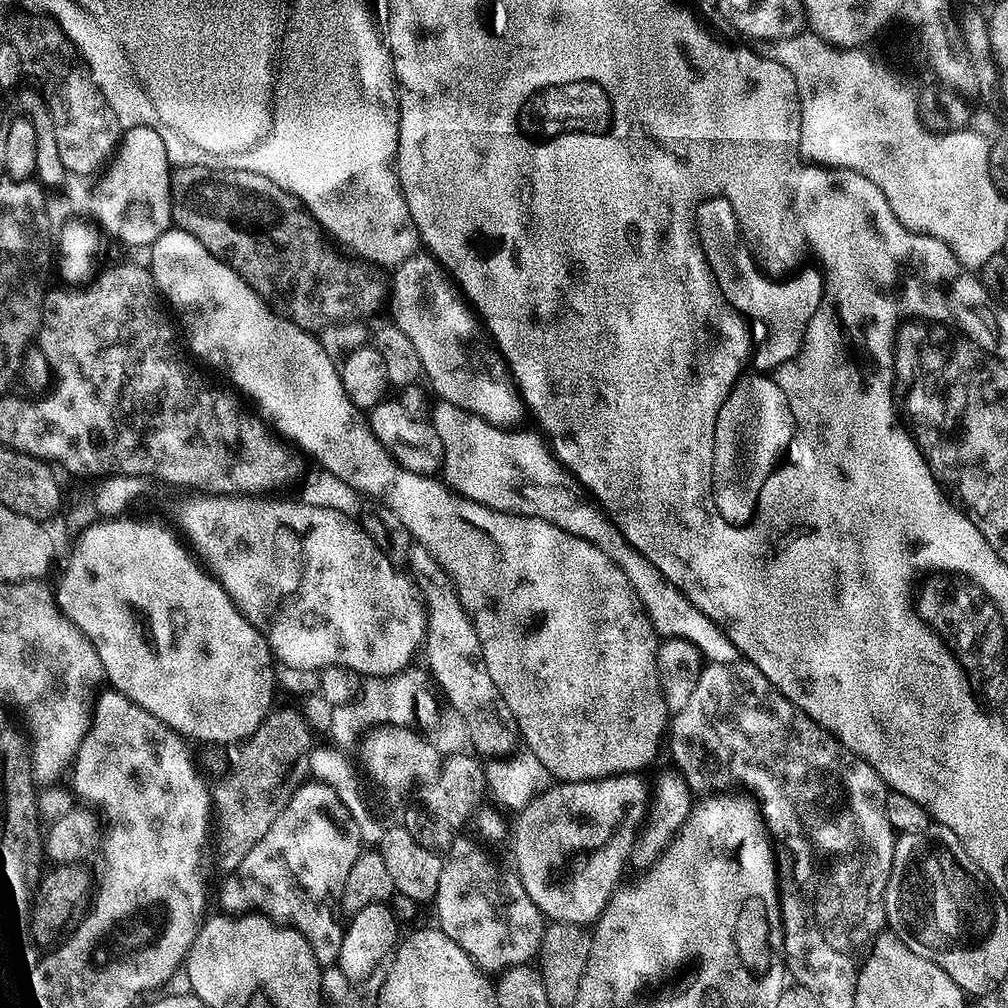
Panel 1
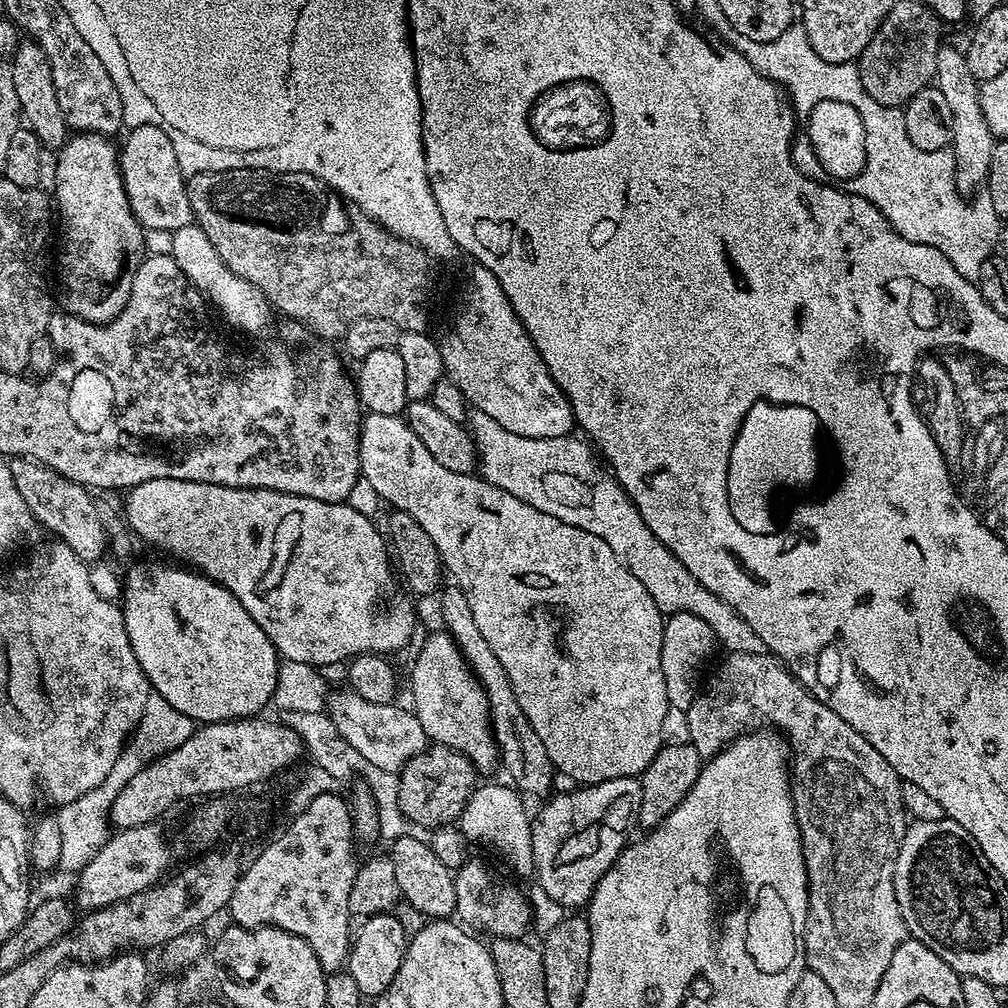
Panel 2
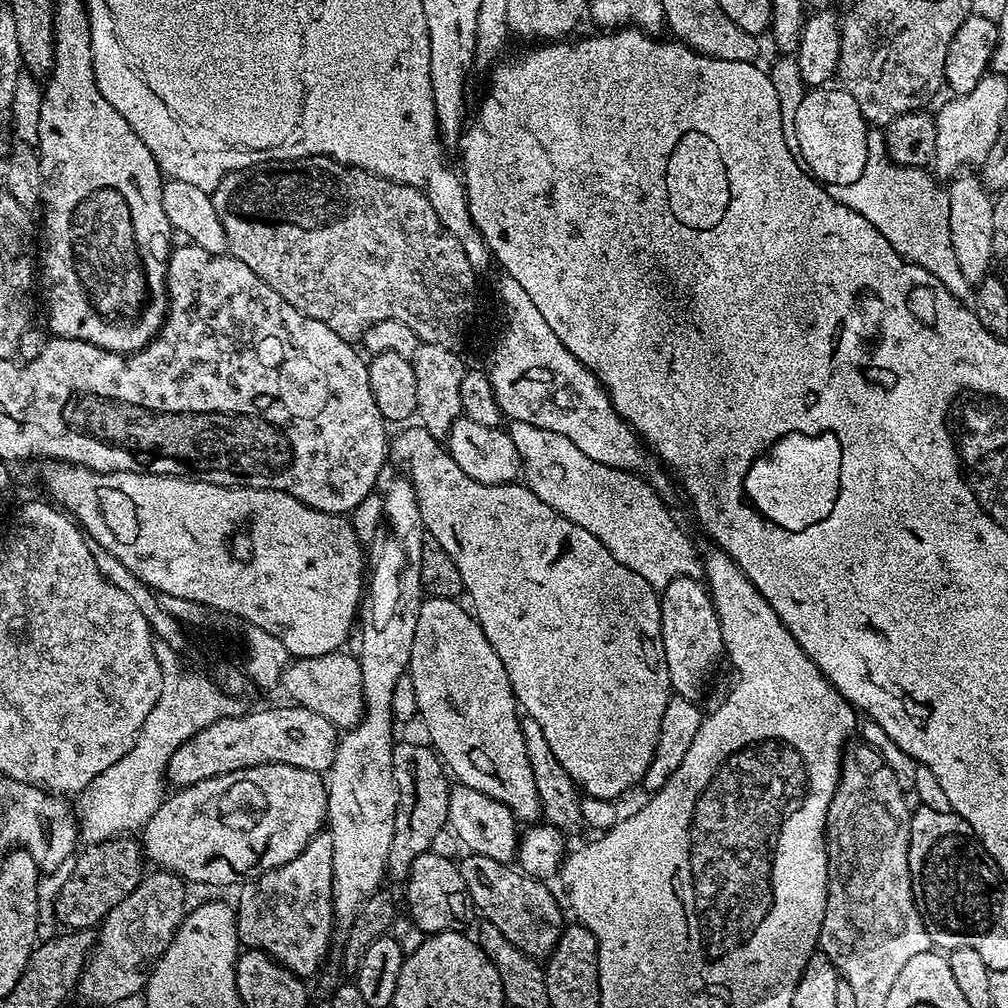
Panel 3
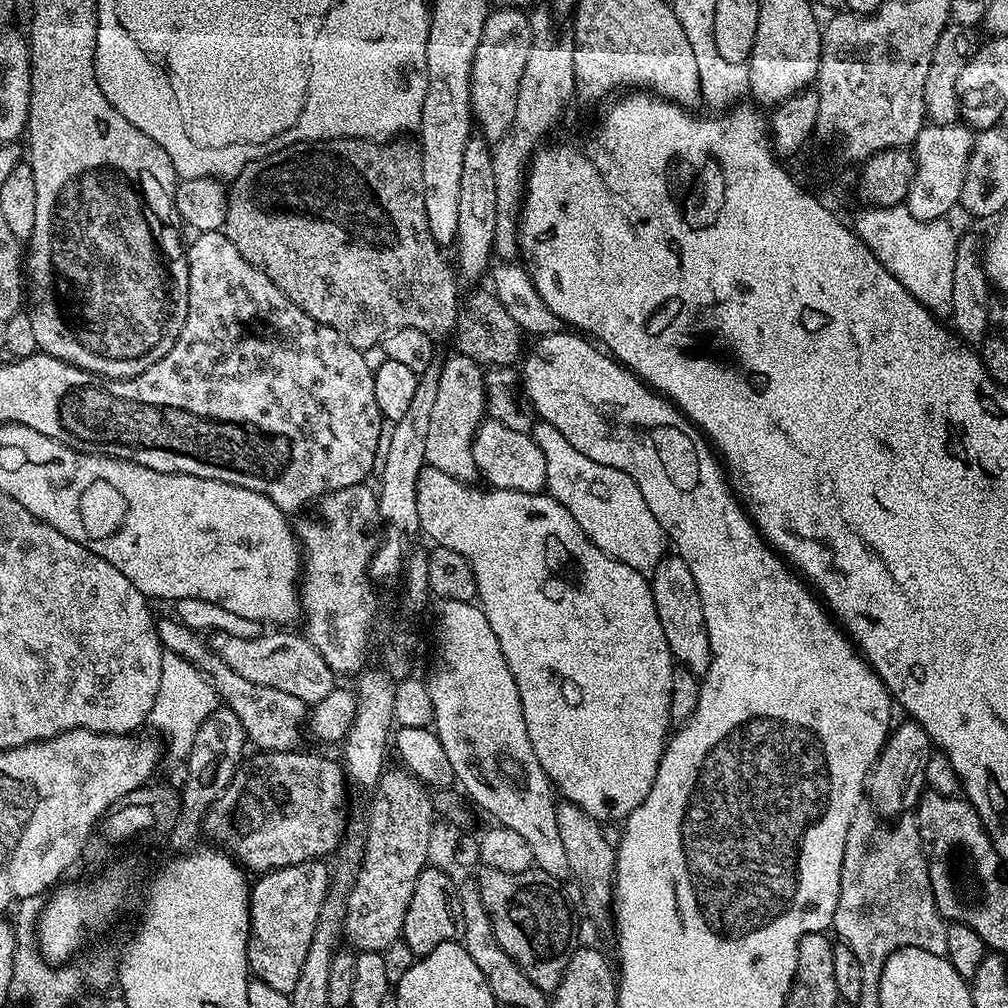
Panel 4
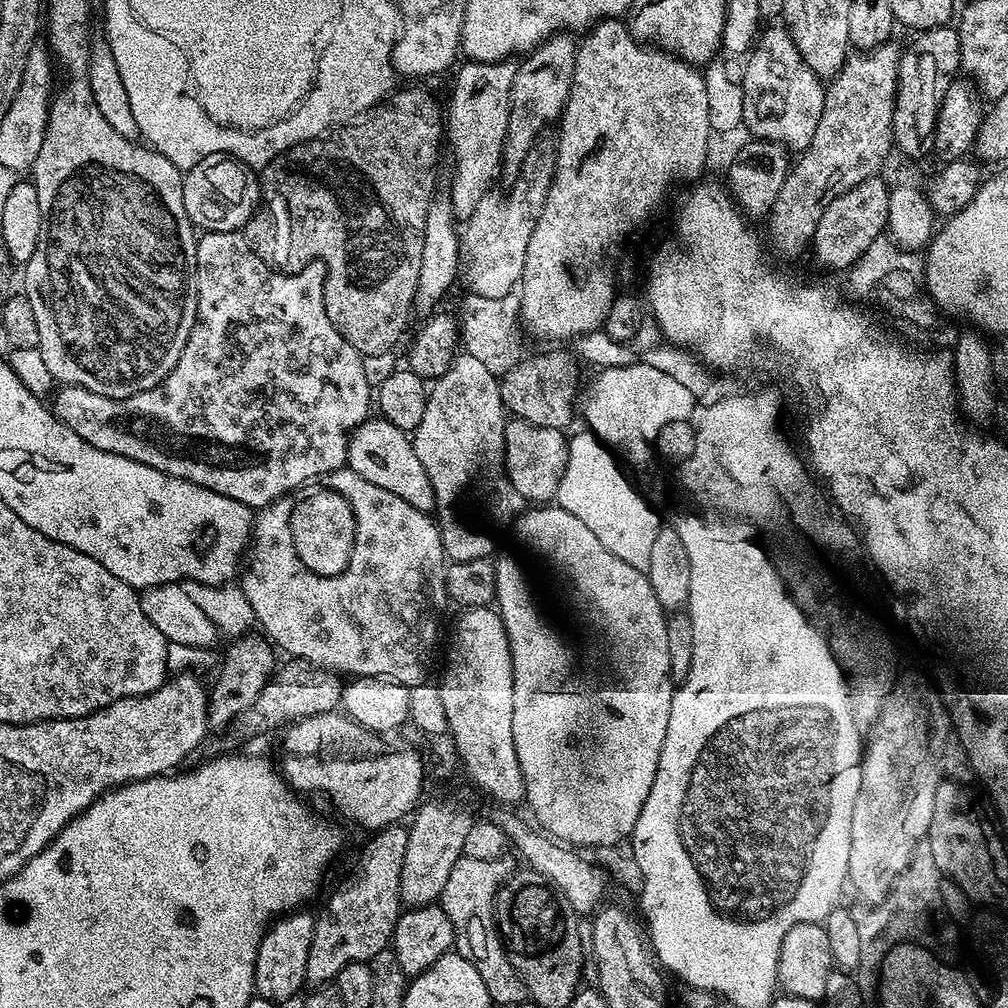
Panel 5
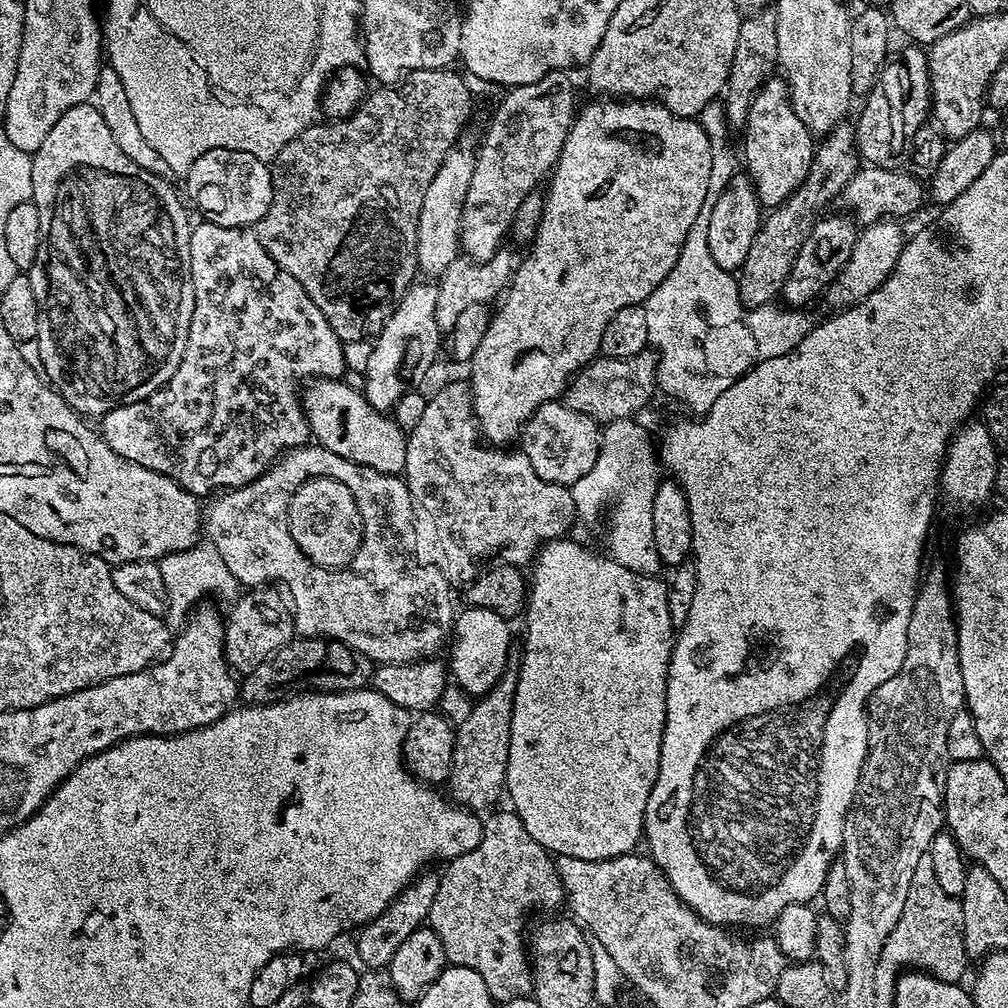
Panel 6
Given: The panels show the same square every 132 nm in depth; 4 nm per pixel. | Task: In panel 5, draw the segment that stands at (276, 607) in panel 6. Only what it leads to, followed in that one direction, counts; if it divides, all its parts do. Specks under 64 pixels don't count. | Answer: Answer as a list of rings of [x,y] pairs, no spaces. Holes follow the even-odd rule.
[[[245,634],[235,637],[235,639],[229,643],[232,645],[229,646],[228,653],[225,654],[224,661],[220,664],[220,673],[217,674],[216,681],[210,684],[210,691],[208,694],[209,729],[227,729],[228,724],[234,722],[234,718],[238,718],[238,714],[242,714],[242,710],[246,710],[251,706],[254,702],[254,698],[268,685],[268,681],[271,680],[273,672],[275,672],[278,667],[278,659],[276,660],[277,653],[274,651],[273,645],[269,643],[263,635],[252,635],[253,634]]]

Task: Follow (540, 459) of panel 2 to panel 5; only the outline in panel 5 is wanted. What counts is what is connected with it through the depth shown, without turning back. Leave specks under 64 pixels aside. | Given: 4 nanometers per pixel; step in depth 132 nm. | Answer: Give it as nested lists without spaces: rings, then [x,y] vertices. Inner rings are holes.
[[[575,432],[568,441],[568,461],[562,482],[558,482],[555,503],[562,510],[570,510],[574,518],[583,522],[597,536],[598,542],[614,554],[614,558],[622,558],[622,562],[647,573],[654,538],[662,527],[661,513],[639,487],[636,489],[632,485],[633,477],[625,471],[612,449],[607,448],[593,432]]]

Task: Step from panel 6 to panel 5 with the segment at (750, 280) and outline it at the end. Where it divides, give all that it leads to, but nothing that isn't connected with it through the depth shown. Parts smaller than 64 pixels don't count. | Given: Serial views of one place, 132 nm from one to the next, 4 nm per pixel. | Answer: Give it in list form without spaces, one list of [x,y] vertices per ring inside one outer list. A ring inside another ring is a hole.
[[[896,42],[878,46],[872,52],[853,51],[844,61],[839,74],[832,77],[827,85],[822,118],[818,118],[814,138],[810,138],[810,146],[795,157],[794,163],[789,167],[786,182],[782,182],[782,190],[778,190],[778,198],[772,211],[766,217],[766,240],[770,248],[772,243],[772,248],[778,255],[785,256],[788,260],[802,255],[803,252],[805,255],[814,238],[814,230],[818,230],[818,218],[822,218],[826,206],[830,206],[830,202],[834,202],[838,194],[846,194],[846,190],[854,190],[858,182],[866,182],[866,178],[877,175],[881,171],[880,167],[887,162],[888,155],[894,152],[892,123],[901,55],[901,45],[896,45]]]

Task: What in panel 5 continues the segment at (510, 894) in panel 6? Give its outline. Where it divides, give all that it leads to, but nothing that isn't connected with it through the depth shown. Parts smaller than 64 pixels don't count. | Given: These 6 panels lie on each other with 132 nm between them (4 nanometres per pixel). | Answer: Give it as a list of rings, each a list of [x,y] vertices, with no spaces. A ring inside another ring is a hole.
[[[463,855],[458,862],[454,862],[446,890],[442,890],[438,901],[446,918],[450,918],[450,926],[454,926],[455,951],[466,958],[466,962],[470,962],[474,970],[478,970],[486,986],[486,994],[490,994],[492,1003],[496,1006],[528,999],[526,986],[514,970],[508,951],[504,949],[500,930],[496,927],[496,895],[513,872],[514,867],[512,868],[508,858],[483,860]]]

